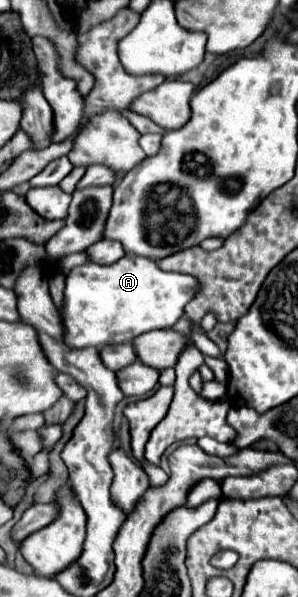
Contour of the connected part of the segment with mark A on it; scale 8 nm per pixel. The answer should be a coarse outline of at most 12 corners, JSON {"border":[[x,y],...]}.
{"border":[[149,257],[85,263],[59,309],[73,349],[167,329],[197,289]]}

